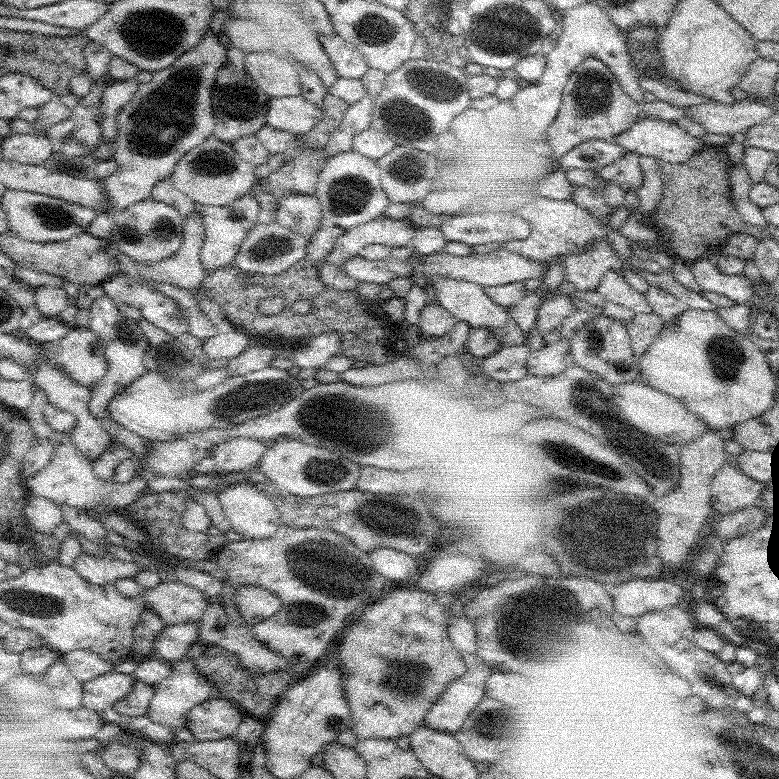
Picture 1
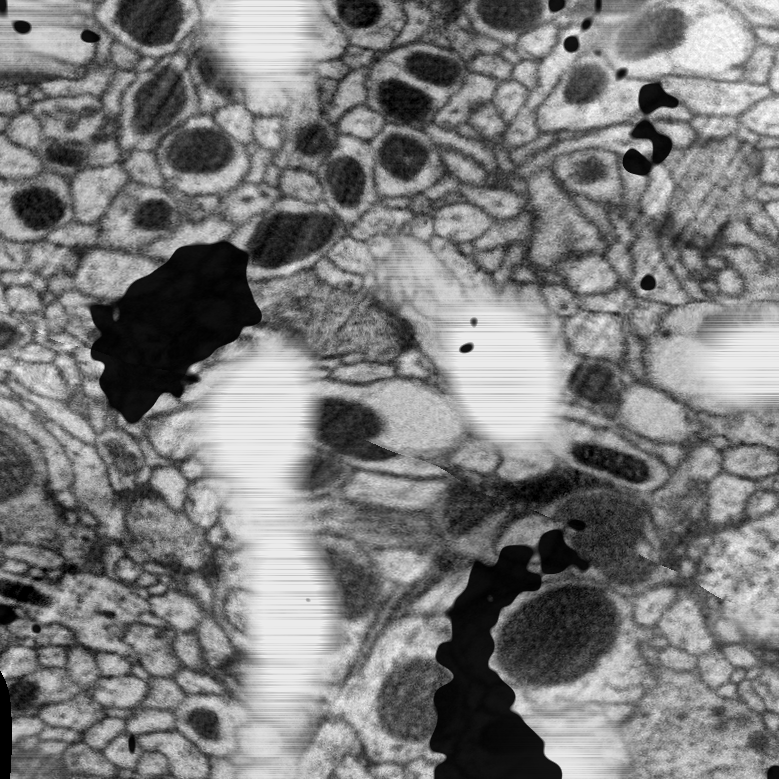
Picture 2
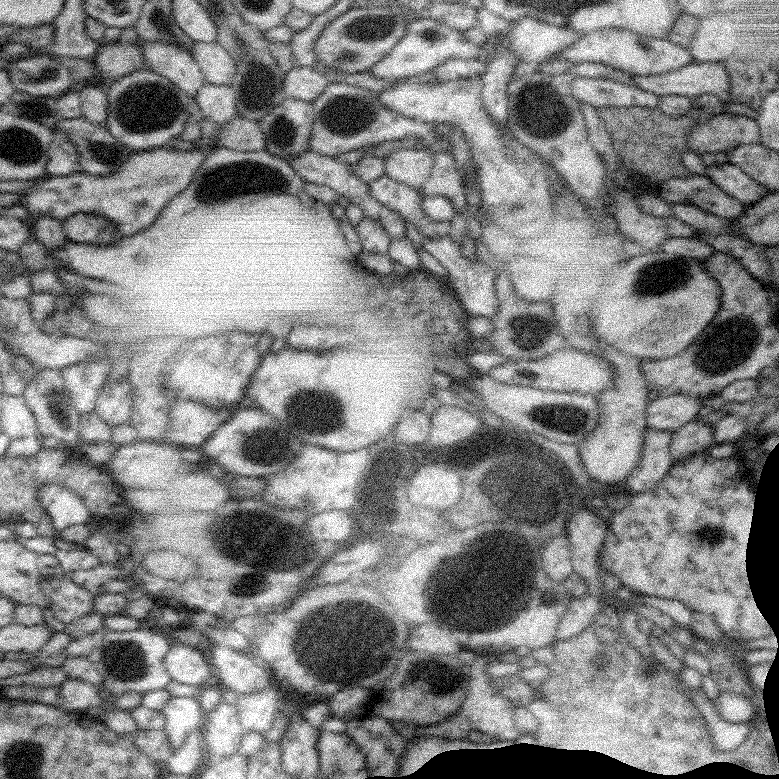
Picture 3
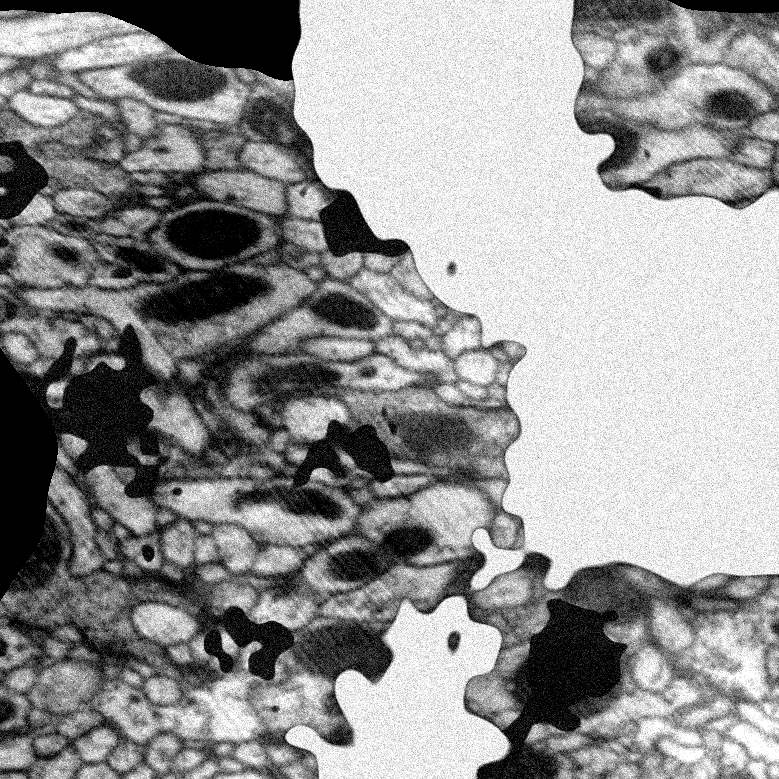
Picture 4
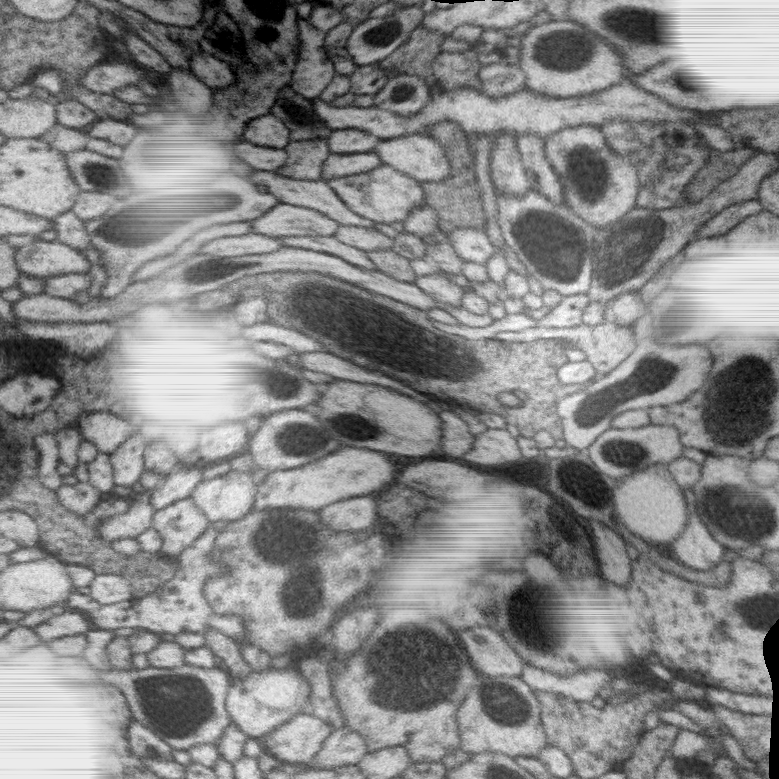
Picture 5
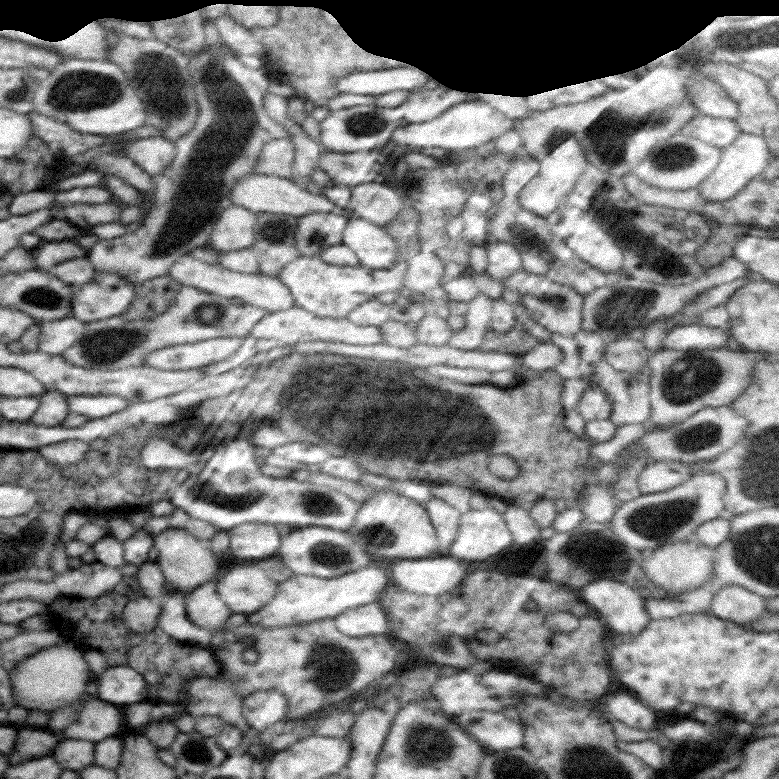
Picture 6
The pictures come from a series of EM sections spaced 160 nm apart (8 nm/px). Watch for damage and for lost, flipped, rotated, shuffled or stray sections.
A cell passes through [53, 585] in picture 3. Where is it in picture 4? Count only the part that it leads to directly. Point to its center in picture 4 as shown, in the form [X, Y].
[161, 750]

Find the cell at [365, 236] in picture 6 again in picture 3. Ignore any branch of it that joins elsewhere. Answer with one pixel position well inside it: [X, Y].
[511, 181]

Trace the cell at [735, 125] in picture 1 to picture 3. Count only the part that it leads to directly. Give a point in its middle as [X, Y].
[634, 54]

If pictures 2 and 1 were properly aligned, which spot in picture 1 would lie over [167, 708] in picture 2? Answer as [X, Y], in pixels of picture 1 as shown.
[137, 700]

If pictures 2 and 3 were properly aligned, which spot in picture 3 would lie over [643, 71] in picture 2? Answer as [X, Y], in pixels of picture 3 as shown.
[586, 21]

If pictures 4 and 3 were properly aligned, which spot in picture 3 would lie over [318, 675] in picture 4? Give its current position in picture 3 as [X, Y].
[226, 556]

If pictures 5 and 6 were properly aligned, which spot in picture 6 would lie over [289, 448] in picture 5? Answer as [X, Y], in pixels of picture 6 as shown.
[318, 558]

